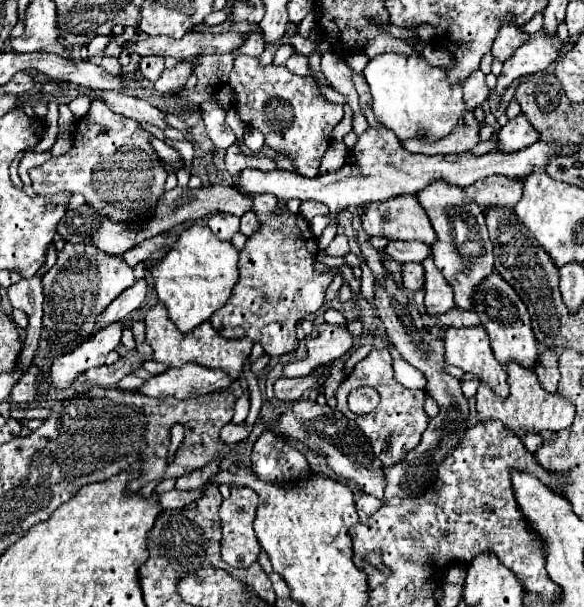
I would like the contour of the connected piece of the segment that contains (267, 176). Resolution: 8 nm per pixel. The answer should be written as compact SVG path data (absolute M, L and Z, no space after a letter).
M370 107L362 109L363 115L369 121L369 131L361 135L357 145L353 147L355 151L349 153L345 165L327 175L317 175L313 179L283 171L283 169L271 169L271 171L261 171L261 169L243 169L239 171L237 177L237 187L247 193L271 193L278 199L278 206L275 214L281 213L281 205L289 199L299 199L299 201L319 201L325 203L331 211L331 215L337 215L339 211L355 205L369 205L369 203L383 203L391 197L399 195L413 195L415 191L425 189L427 185L435 181L445 181L455 187L469 187L479 179L485 179L489 175L505 175L509 179L515 179L519 175L527 177L535 169L543 171L547 165L549 155L557 151L557 145L547 145L543 141L537 141L535 145L517 151L517 153L495 153L495 155L483 155L483 157L473 157L471 153L461 153L461 155L419 155L419 153L409 153L403 149L399 143L397 135L393 131L387 131L385 127L379 127L375 123L375 115Z

